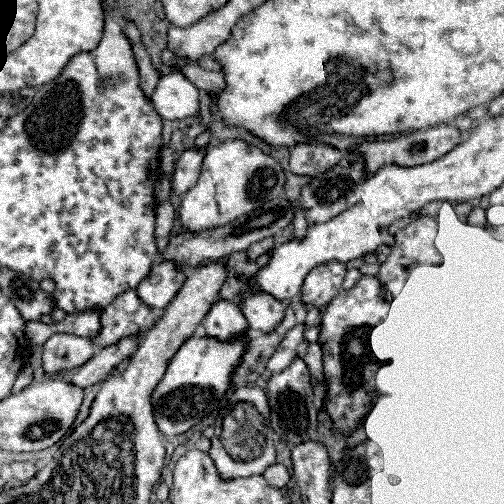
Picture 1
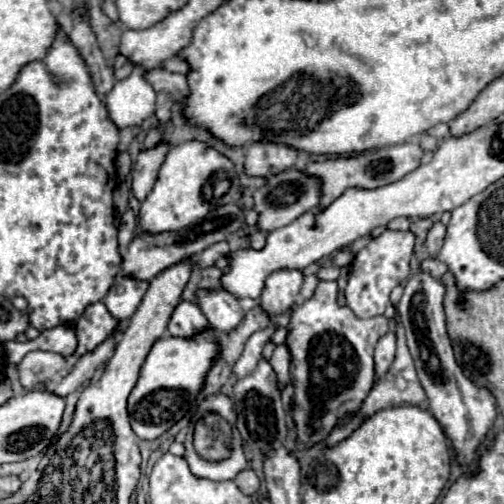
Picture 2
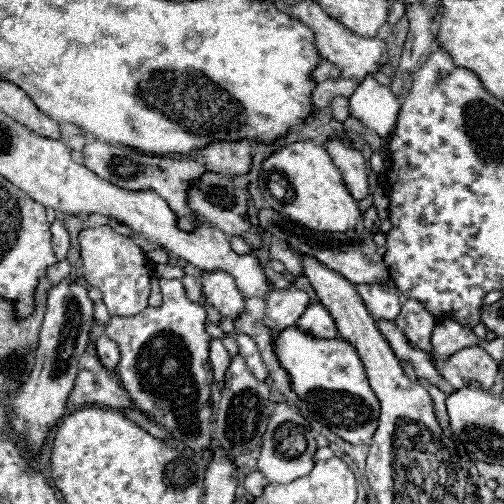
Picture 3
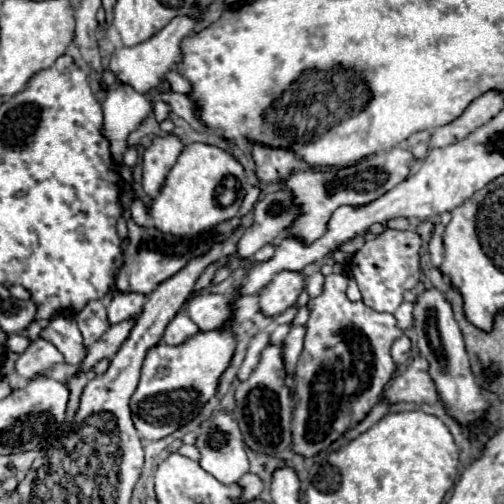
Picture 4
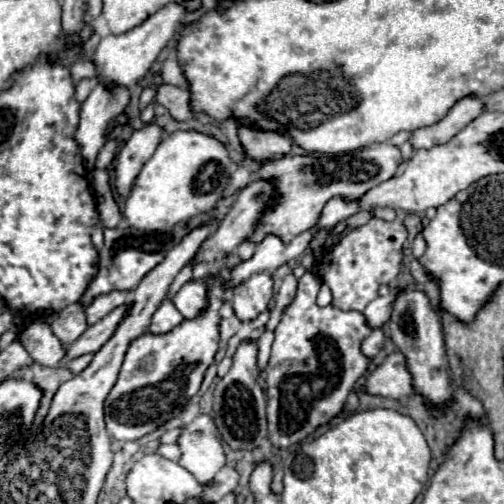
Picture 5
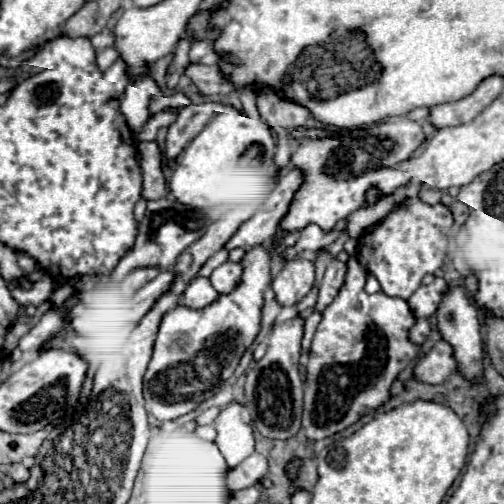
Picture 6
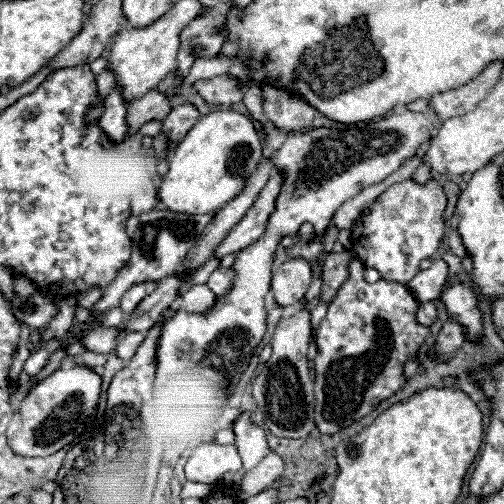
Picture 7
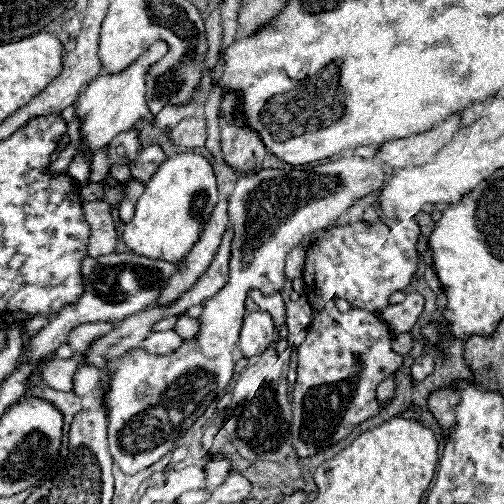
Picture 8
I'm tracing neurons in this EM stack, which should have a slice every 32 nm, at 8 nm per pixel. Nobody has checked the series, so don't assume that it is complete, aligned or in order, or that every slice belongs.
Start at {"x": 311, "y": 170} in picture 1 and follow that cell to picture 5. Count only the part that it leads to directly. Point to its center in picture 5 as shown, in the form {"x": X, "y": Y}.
{"x": 261, "y": 144}

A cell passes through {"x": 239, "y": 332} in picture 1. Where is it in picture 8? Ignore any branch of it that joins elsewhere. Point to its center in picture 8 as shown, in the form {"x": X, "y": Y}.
{"x": 161, "y": 344}

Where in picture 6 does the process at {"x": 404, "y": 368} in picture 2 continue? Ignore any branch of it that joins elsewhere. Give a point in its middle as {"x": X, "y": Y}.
{"x": 435, "y": 369}

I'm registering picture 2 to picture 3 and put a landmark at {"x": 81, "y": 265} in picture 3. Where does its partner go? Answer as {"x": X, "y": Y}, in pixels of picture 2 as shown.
{"x": 412, "y": 265}

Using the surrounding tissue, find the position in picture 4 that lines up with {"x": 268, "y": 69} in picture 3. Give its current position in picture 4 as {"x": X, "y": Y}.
{"x": 228, "y": 76}

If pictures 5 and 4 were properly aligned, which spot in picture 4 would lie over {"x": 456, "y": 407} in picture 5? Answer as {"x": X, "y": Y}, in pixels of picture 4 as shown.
{"x": 482, "y": 407}

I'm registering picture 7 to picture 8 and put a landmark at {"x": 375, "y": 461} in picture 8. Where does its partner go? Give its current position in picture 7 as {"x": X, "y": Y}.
{"x": 407, "y": 437}

